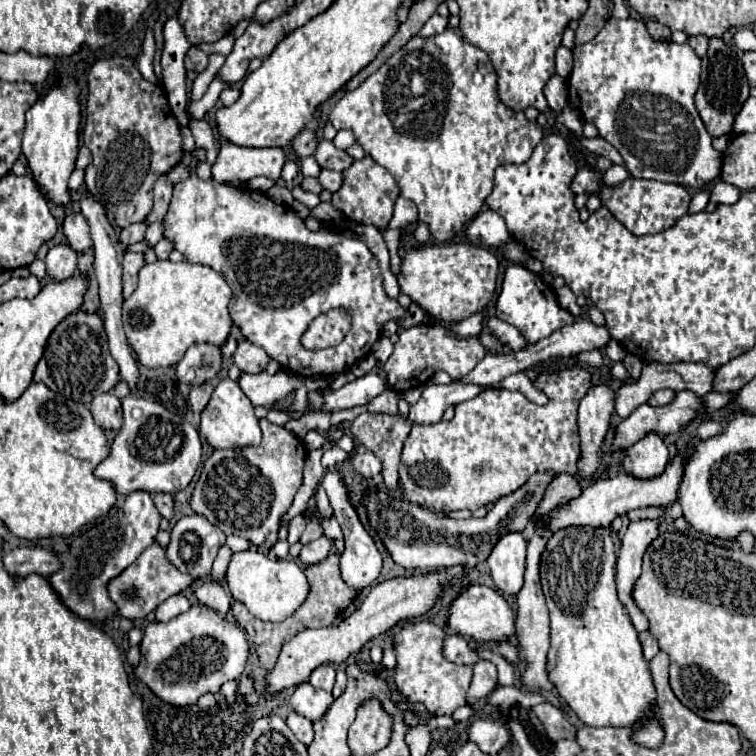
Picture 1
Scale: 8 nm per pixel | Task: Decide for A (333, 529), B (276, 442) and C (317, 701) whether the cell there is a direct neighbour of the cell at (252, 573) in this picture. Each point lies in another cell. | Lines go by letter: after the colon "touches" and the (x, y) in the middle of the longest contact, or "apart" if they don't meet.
A: apart
B: touches (257, 549)
C: apart

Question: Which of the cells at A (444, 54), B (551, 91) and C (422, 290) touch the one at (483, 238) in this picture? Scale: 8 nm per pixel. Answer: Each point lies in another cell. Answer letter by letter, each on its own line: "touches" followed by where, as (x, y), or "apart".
A: touches (473, 219)
B: apart
C: touches (481, 246)

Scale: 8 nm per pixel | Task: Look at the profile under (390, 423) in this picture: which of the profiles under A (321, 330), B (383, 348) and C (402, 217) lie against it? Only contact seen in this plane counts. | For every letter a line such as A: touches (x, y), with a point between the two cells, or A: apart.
A: apart
B: apart
C: apart

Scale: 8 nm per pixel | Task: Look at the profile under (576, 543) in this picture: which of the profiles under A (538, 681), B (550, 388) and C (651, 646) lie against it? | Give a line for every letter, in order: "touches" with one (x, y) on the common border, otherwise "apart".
A: touches (548, 612)
B: apart
C: touches (642, 648)

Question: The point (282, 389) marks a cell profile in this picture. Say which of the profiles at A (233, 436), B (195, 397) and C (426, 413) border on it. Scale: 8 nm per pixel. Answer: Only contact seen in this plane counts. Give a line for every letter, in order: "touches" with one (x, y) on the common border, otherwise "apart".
A: touches (245, 394)
B: apart
C: apart

